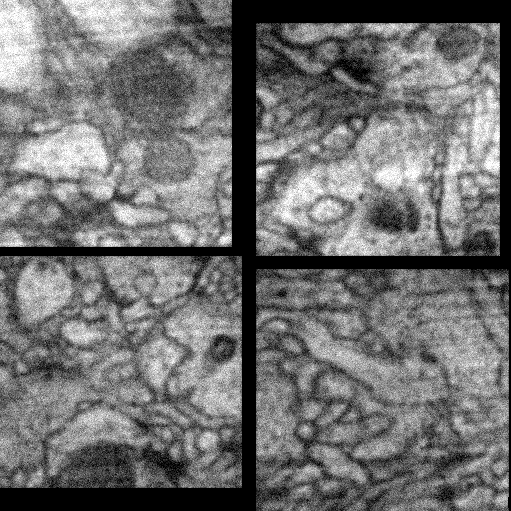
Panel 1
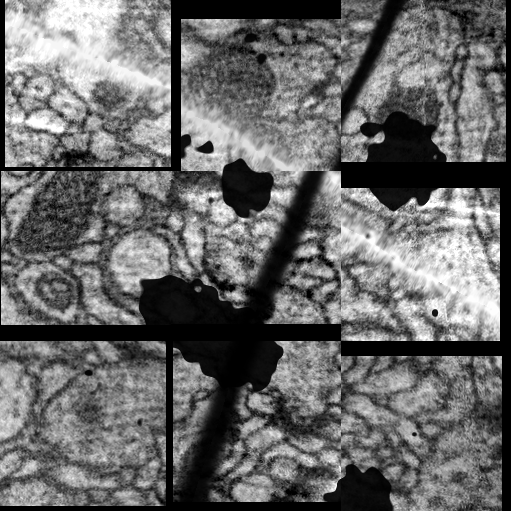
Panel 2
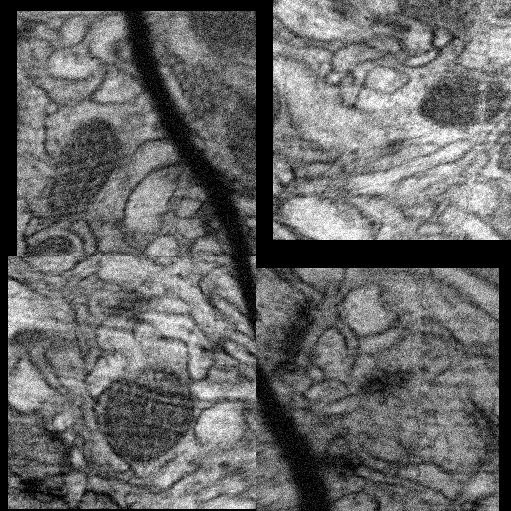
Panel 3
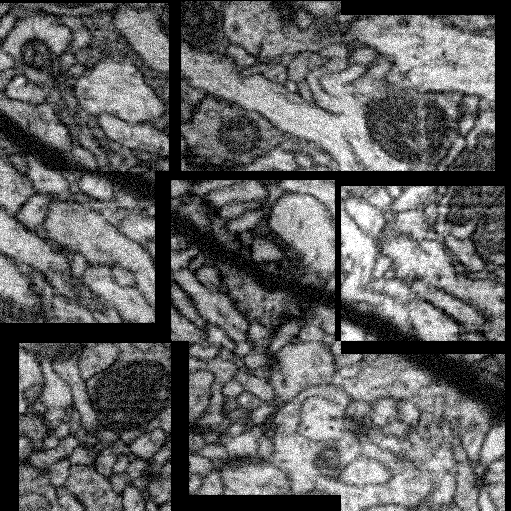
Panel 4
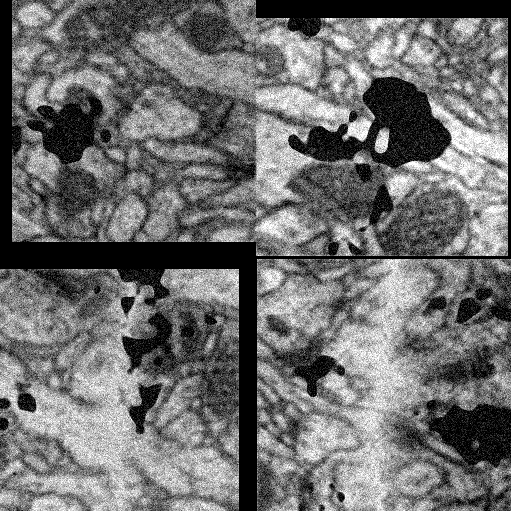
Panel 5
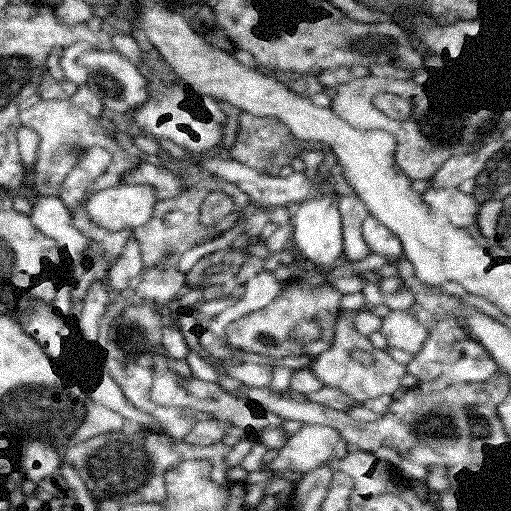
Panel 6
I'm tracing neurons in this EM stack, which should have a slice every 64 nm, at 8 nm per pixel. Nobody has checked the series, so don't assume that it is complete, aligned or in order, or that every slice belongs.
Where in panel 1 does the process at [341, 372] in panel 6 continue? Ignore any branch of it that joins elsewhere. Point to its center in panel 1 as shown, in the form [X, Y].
[308, 410]

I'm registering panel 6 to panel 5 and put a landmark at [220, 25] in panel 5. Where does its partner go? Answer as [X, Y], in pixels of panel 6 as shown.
[220, 30]

